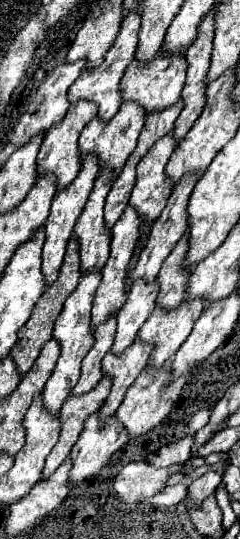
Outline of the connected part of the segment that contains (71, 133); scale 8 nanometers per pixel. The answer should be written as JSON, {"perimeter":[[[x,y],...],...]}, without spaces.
{"perimeter":[[[75,103],[75,107],[69,107],[67,115],[59,123],[55,123],[55,127],[51,127],[51,131],[45,133],[45,139],[43,139],[43,145],[39,151],[39,159],[37,159],[37,169],[39,169],[39,175],[53,173],[57,177],[59,189],[65,189],[77,177],[77,173],[81,169],[77,139],[79,139],[81,129],[91,119],[95,119],[95,103]]]}

